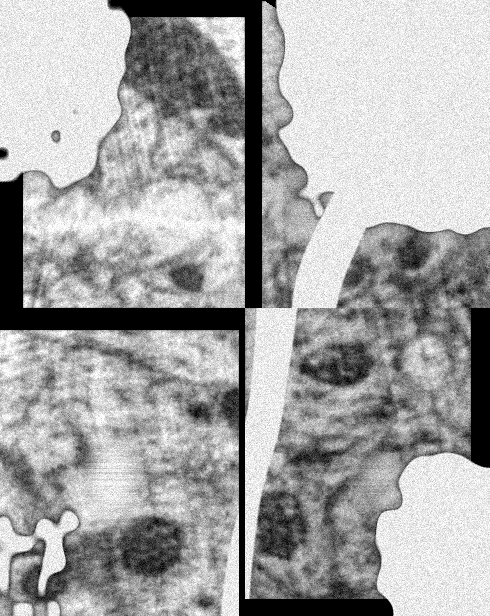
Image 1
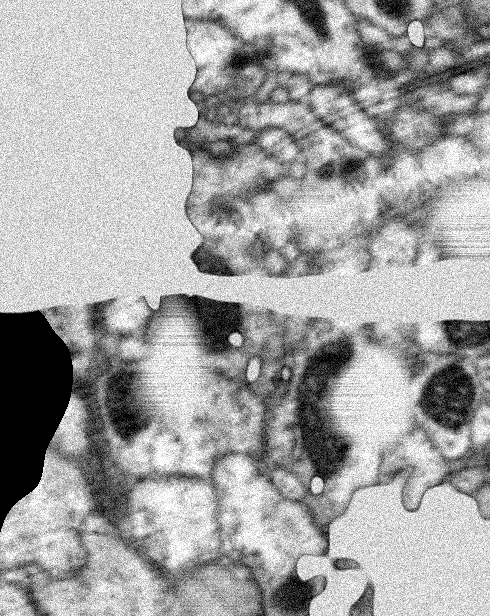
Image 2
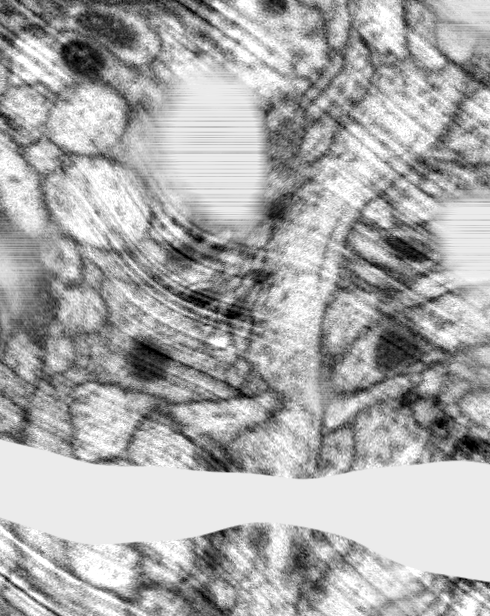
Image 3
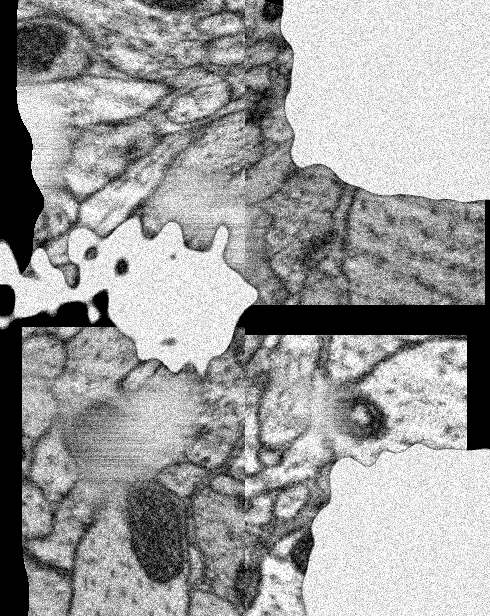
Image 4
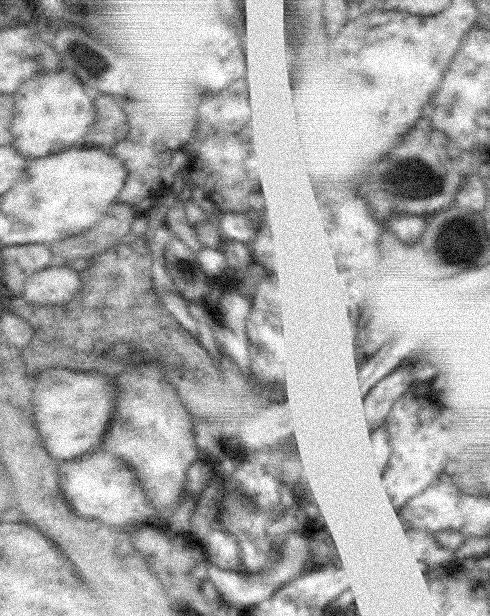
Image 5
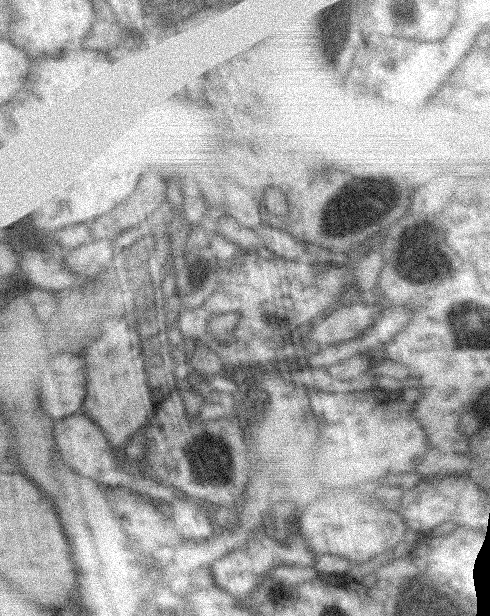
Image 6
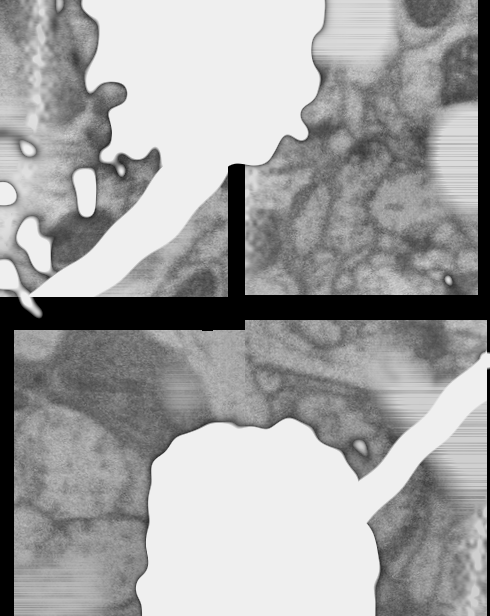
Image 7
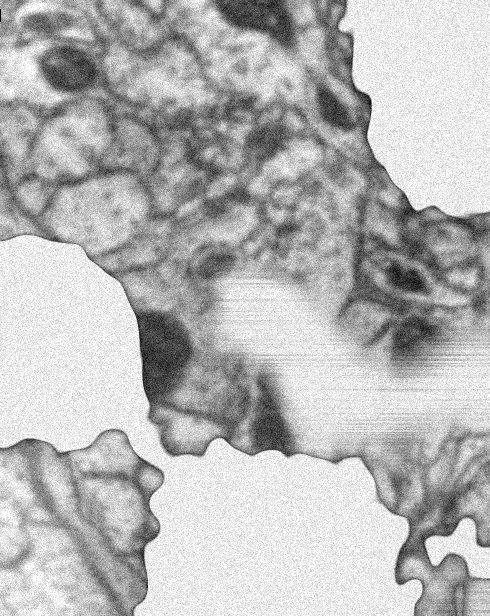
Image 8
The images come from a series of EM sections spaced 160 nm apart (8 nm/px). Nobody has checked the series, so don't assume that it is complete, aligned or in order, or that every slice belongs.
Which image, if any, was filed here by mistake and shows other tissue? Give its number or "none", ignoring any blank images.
4

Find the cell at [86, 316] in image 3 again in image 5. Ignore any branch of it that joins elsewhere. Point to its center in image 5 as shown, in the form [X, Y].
[54, 286]

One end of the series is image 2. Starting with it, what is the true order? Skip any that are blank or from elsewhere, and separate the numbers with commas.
2, 8, 3, 5, 6, 7, 1

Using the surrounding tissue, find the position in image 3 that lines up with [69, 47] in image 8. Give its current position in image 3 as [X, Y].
[90, 45]

